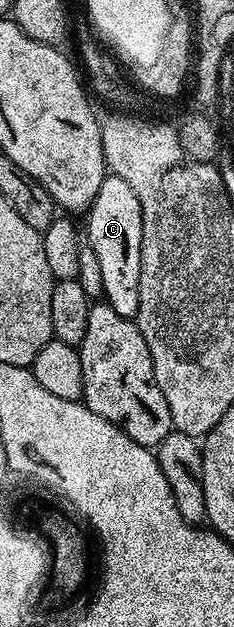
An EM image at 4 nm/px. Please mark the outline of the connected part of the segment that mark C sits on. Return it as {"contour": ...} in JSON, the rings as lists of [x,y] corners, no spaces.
{"contour":[[[106,176],[99,189],[99,195],[93,200],[93,208],[88,210],[89,237],[87,243],[99,259],[99,268],[103,270],[104,300],[119,315],[133,319],[139,307],[139,263],[141,262],[141,208],[135,199],[135,193],[123,179]]]}

